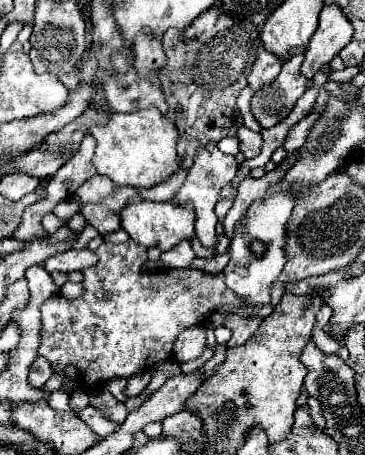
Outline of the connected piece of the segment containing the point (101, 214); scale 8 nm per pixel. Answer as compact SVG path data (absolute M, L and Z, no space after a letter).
M84 204L82 214L100 234L112 234L120 230L120 218L110 214L106 208L100 208L96 204Z

